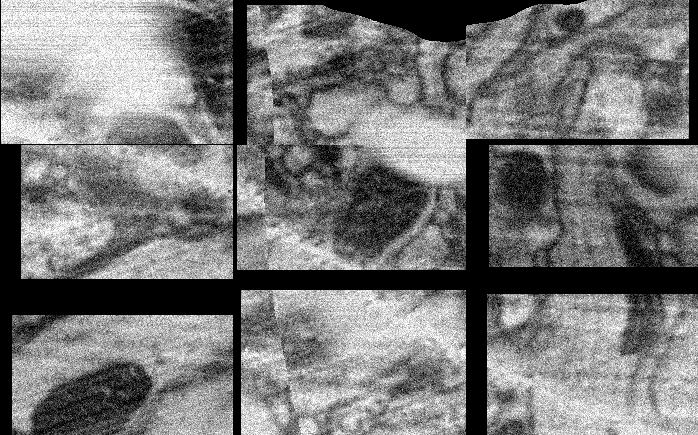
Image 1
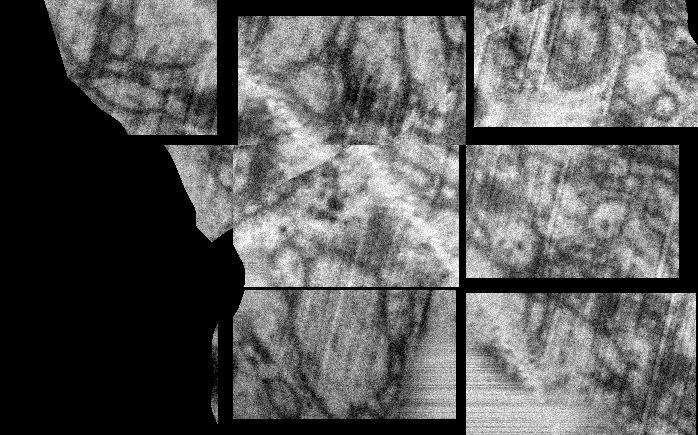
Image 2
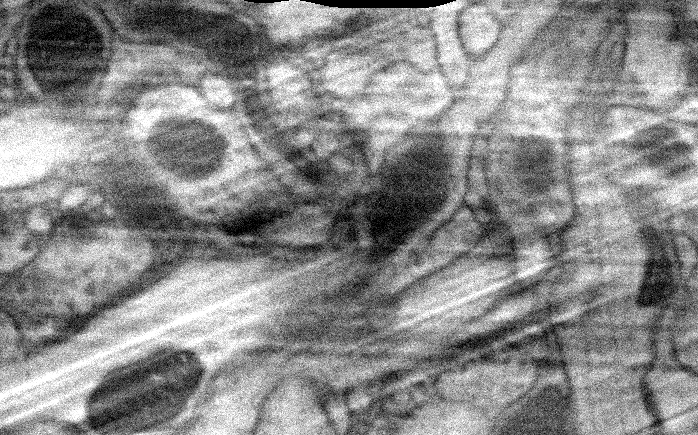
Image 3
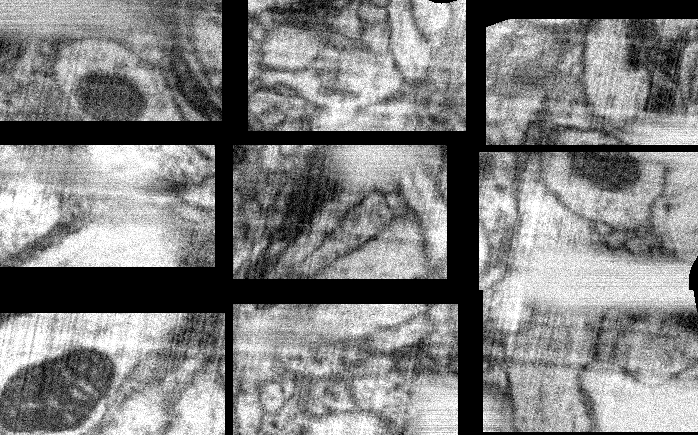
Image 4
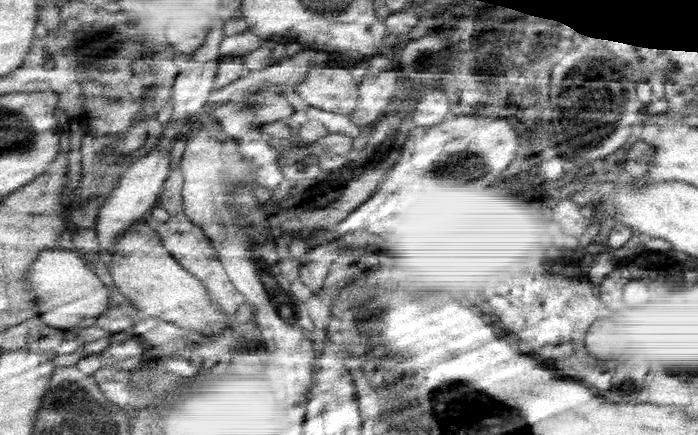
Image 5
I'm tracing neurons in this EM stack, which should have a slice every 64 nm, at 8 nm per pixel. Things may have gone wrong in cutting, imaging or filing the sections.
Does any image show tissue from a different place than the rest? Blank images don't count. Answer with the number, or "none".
2

